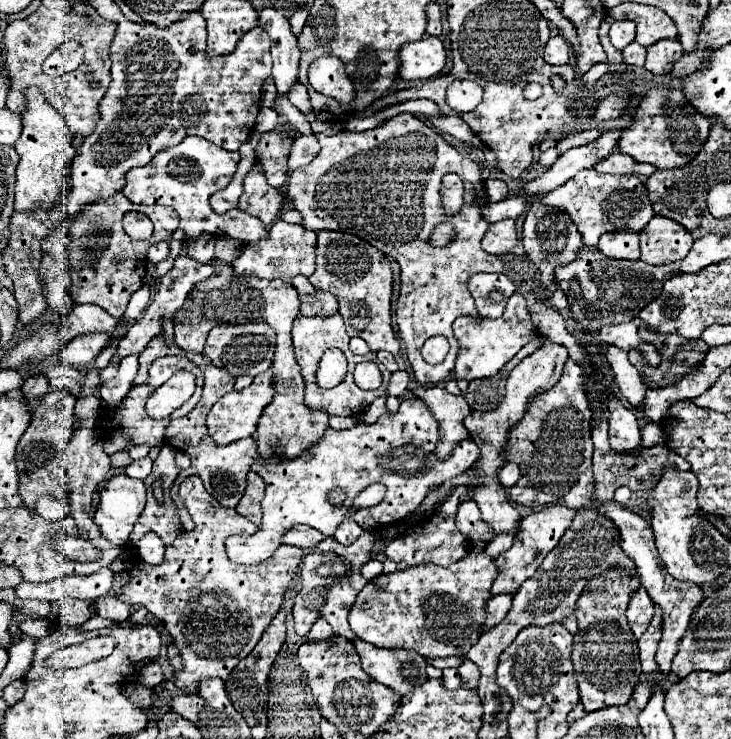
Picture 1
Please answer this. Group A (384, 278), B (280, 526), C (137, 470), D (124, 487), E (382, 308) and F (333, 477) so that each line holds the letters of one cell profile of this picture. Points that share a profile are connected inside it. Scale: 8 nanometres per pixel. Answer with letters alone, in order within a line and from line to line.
A E
B F
C
D

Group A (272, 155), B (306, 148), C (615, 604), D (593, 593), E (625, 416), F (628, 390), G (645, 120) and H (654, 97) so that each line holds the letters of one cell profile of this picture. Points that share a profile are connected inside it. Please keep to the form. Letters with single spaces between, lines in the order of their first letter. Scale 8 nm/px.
A
B
C D
E
F
G H

